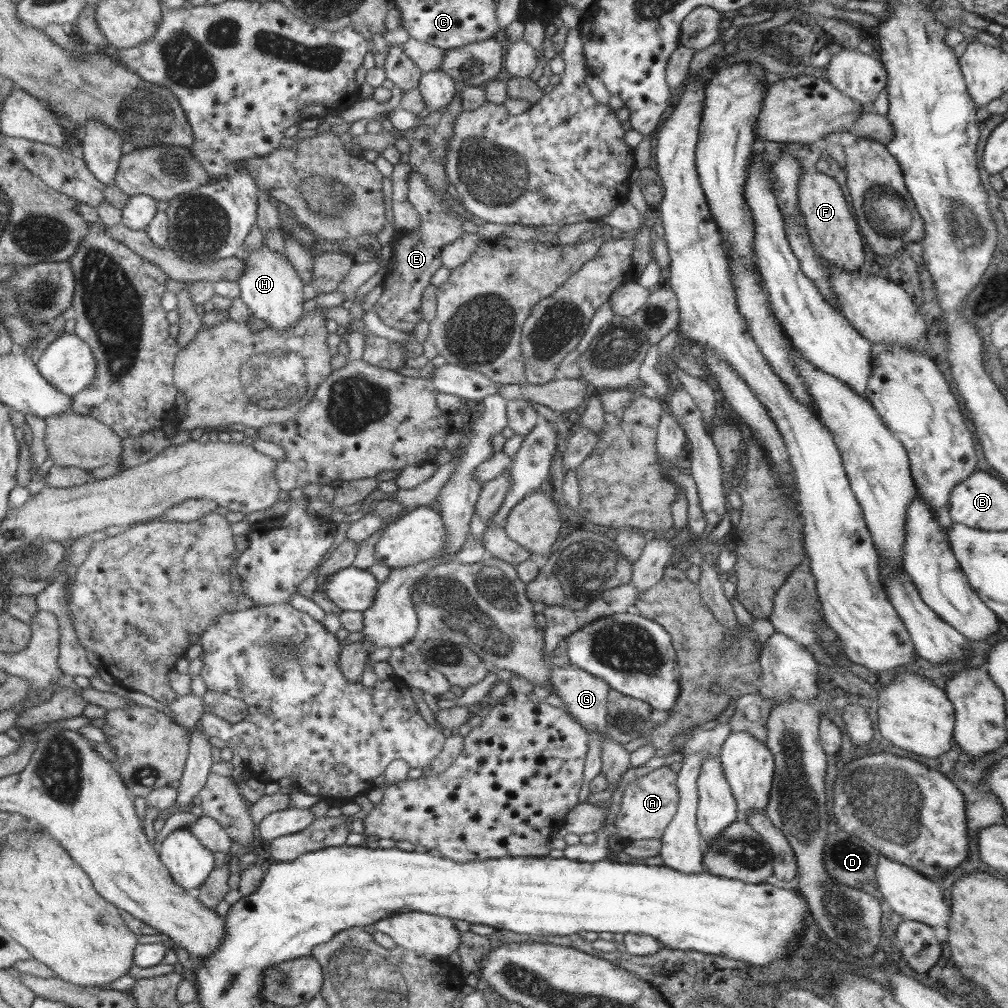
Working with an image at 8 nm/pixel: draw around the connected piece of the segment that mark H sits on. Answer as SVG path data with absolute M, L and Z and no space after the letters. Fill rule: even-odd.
M243 245L243 256L241 257L242 260L247 264L245 266L245 271L243 272L243 275L240 276L240 278L237 280L237 283L239 284L240 287L240 298L242 299L242 302L246 304L249 308L249 312L251 312L252 316L254 316L255 319L260 319L264 322L267 322L268 325L270 325L268 328L280 333L282 331L290 331L293 327L296 326L296 322L300 321L302 319L302 316L306 312L304 312L304 302L305 298L303 295L303 282L302 279L299 277L299 274L293 269L292 263L287 259L287 256L280 255L276 253L275 251L272 251L271 249L268 249L266 245L261 245L259 249L254 249L254 251L250 251L250 253L247 253L244 250L244 245Z

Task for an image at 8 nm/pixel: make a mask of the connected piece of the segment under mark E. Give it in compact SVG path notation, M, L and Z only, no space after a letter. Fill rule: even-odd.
M412 172L408 179L408 202L416 209L419 219L419 227L414 230L404 231L404 236L401 239L394 239L391 244L395 250L393 270L388 270L386 276L381 283L383 289L382 294L373 306L373 311L376 312L380 320L390 328L394 328L404 333L412 333L414 328L422 319L421 300L424 294L424 289L431 284L432 275L442 266L440 253L447 244L454 242L462 236L464 229L462 224L472 217L472 214L466 210L466 207L459 201L452 199L448 192L436 192L424 180L424 177L418 172Z

